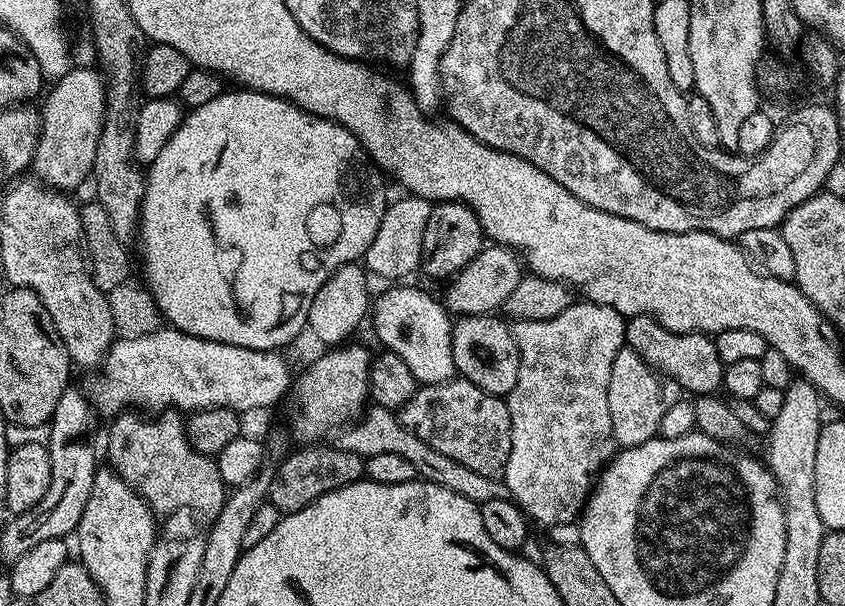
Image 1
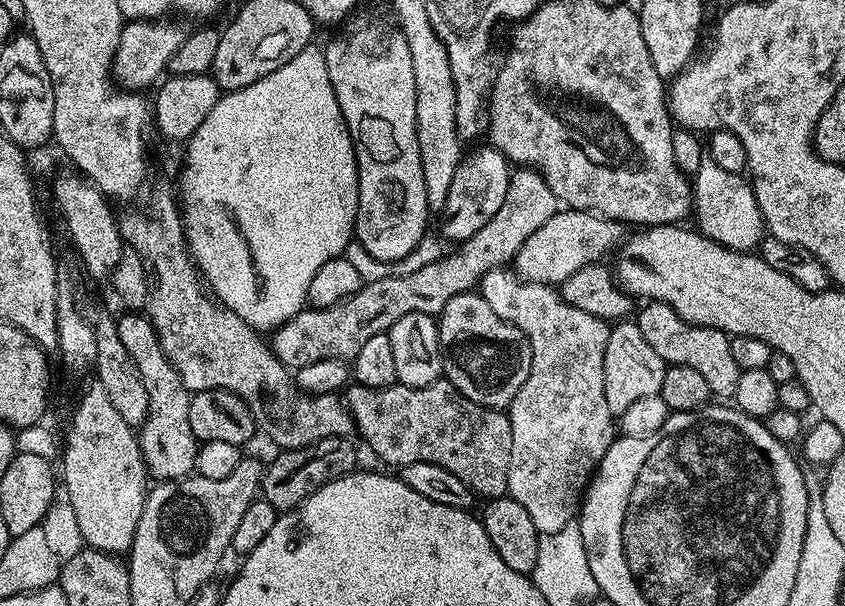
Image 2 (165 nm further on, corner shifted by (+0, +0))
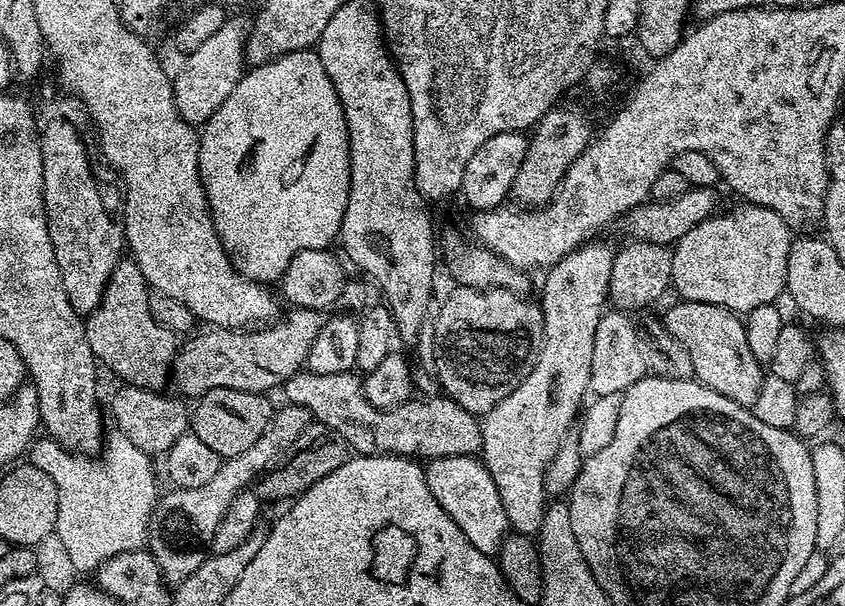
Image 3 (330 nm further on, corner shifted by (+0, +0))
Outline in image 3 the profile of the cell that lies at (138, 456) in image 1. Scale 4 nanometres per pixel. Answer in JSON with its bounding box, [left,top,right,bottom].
[84,259,178,390]

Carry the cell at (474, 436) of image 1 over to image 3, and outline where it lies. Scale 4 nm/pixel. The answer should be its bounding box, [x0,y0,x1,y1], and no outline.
[282,370,482,461]

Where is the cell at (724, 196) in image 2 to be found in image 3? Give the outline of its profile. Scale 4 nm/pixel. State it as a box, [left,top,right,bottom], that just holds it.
[671,202,794,314]

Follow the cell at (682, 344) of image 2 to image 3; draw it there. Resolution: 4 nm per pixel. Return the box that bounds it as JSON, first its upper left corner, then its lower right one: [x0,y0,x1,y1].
[662,299,766,409]

